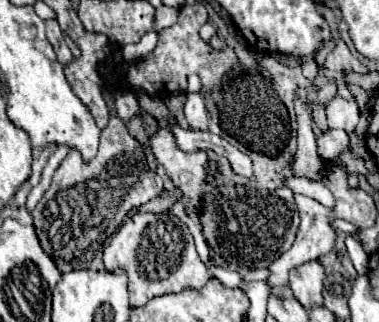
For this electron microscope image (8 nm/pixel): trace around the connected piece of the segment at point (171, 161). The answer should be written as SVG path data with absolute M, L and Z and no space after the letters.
M164 126L156 130L150 144L156 160L166 168L166 174L190 200L190 206L198 208L202 200L202 184L206 182L204 166L208 162L208 154L204 150L180 150L176 138L172 138L172 132L164 130Z

